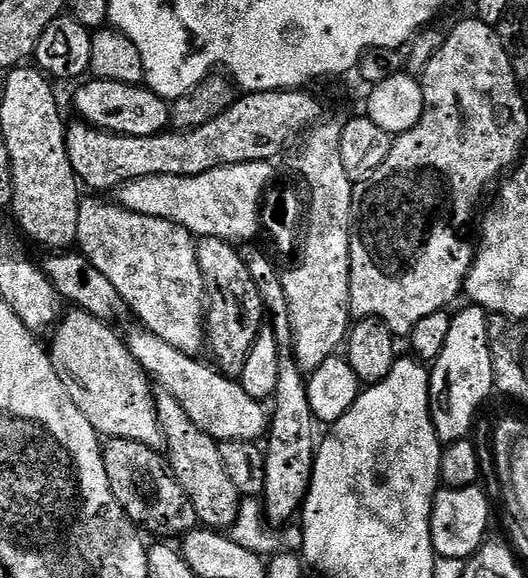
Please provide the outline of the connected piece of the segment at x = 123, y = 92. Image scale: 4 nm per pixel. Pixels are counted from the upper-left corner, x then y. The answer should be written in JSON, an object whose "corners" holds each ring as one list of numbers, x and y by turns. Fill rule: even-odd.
{"corners":[[101,78,91,81,85,81,80,84,85,86,80,86,76,90,76,110,80,113,77,115,91,126,108,130,111,134,126,136,154,136,163,134,169,129,169,103,159,98,153,90,149,90,147,85,131,86]]}

